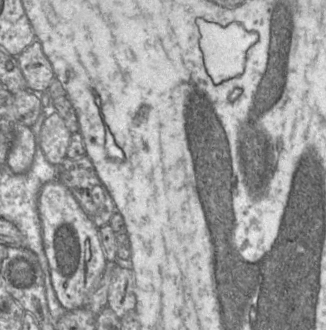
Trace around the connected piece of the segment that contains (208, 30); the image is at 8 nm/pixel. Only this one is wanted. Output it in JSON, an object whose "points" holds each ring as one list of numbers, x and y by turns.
{"points":[[203,18,197,19,199,28,200,48,203,52,204,66,214,84,220,84,243,73,248,49,259,40,257,32,246,30,240,23,232,22,220,26]]}

